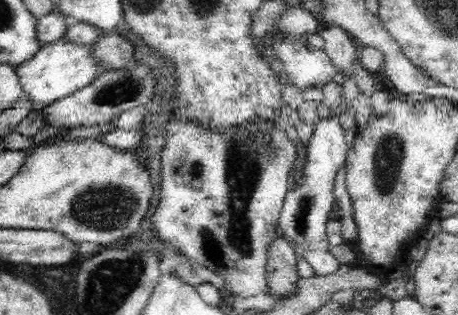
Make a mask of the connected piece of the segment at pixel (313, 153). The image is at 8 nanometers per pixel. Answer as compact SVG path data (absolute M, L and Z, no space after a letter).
M331 111L331 115L314 125L314 132L309 145L306 147L305 166L301 170L301 176L292 191L286 193L284 204L278 216L278 231L282 231L293 243L299 243L303 247L305 260L313 268L313 276L328 276L334 274L341 263L331 255L328 250L325 227L329 221L329 213L335 203L333 194L333 181L335 173L345 162L345 137L340 126L337 111Z

